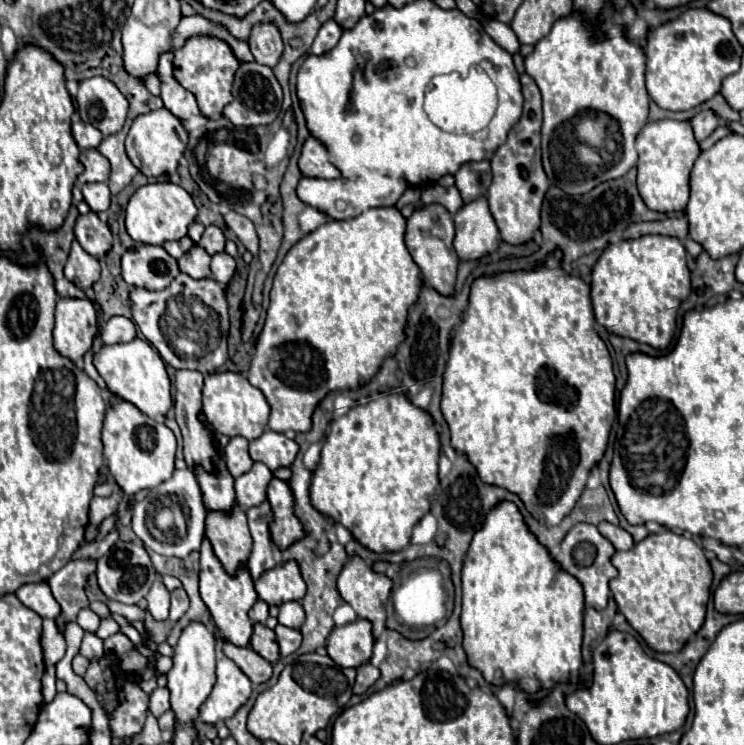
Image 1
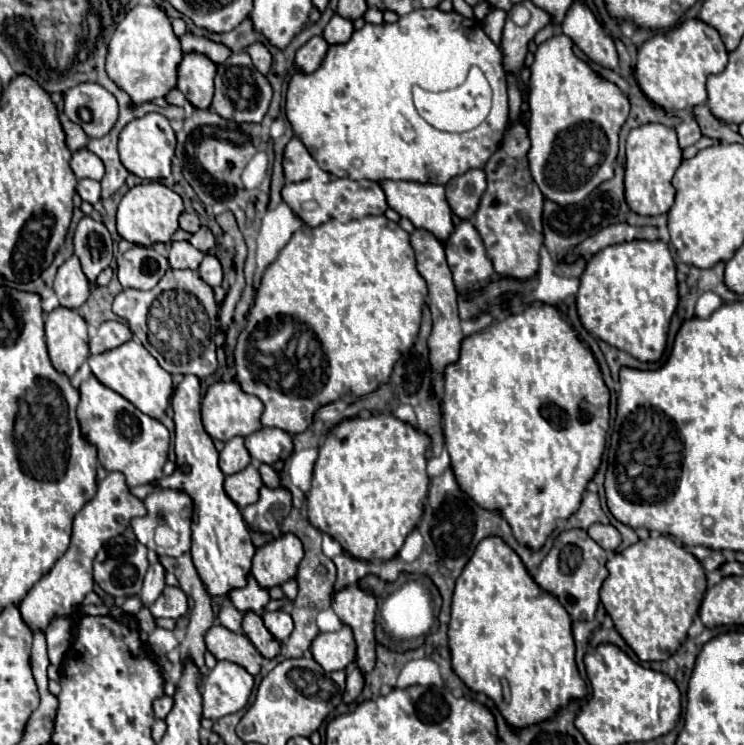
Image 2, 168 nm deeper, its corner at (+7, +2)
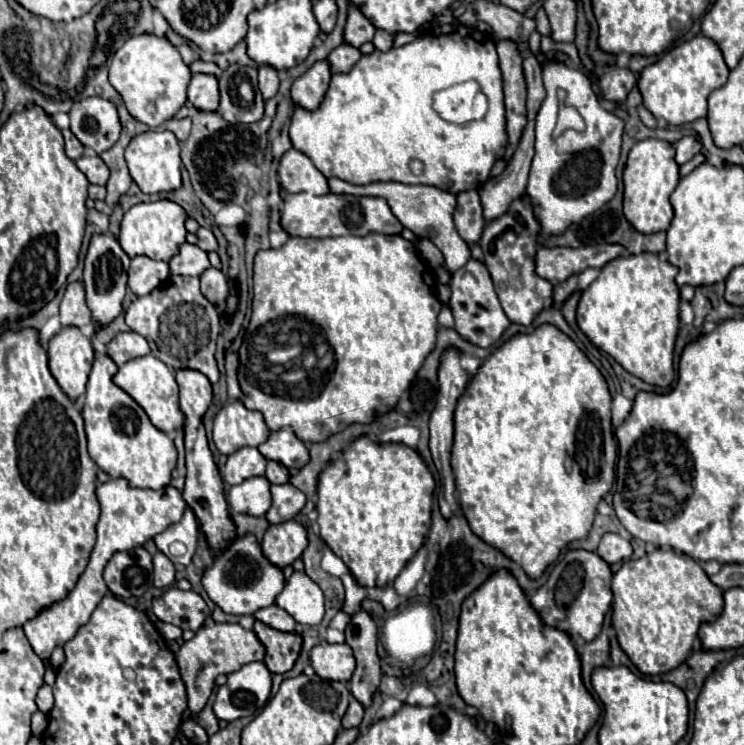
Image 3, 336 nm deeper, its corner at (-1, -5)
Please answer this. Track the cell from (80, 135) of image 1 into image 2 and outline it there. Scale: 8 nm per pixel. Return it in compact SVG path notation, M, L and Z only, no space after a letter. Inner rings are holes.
M61 112L59 114L59 118L61 118L61 124L63 124L63 130L65 130L65 140L67 140L67 148L71 150L71 152L75 152L75 150L79 150L79 148L85 148L85 144L87 144L87 134L81 130L81 126L77 126L75 122L69 122L69 118L65 118L65 114Z

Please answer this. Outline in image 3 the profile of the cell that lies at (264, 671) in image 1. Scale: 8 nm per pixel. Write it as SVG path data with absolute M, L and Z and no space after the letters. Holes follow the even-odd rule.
M239 623L203 625L195 633L195 637L177 651L179 671L187 685L191 717L197 719L197 713L201 713L201 709L205 707L205 703L213 691L215 677L219 673L233 673L251 661L263 661L263 657L265 657L265 647L261 645L261 641L257 639L257 635L251 629L243 629Z

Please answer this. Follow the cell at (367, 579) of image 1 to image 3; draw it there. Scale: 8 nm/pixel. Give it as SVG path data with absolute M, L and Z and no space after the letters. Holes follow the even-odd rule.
M357 611L351 617L351 625L345 629L345 643L353 649L357 661L349 691L367 709L381 681L381 663L377 655L377 625L365 611Z

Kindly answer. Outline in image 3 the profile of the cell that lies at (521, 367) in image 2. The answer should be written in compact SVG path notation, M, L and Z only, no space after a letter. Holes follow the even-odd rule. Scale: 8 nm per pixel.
M541 325L531 335L515 335L507 343L503 343L495 353L491 353L475 377L469 381L463 397L457 403L455 409L455 443L451 451L451 467L457 481L459 491L459 505L463 509L465 519L469 521L469 527L481 541L487 545L493 545L497 551L505 553L511 561L521 565L521 569L527 573L527 577L539 579L543 571L561 555L561 551L571 541L581 541L589 535L593 527L593 517L597 511L599 501L611 491L613 479L615 479L615 459L617 449L613 443L613 427L611 427L611 395L607 389L607 383L599 369L585 357L585 353L557 327L553 325Z

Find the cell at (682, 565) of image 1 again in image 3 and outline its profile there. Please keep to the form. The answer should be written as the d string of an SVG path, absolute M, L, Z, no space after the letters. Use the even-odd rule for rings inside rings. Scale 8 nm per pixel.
M655 549L637 561L625 561L613 575L611 589L617 641L643 675L661 675L679 667L693 647L701 621L717 619L723 609L723 591L709 581L697 561L675 551Z

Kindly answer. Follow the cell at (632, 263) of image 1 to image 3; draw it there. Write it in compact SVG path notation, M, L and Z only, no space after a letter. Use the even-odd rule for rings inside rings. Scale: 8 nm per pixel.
M639 253L617 257L601 269L599 277L583 291L577 305L577 325L589 341L609 353L625 371L655 387L669 387L675 377L673 347L679 329L679 287L675 285L675 275L677 267L661 255Z

